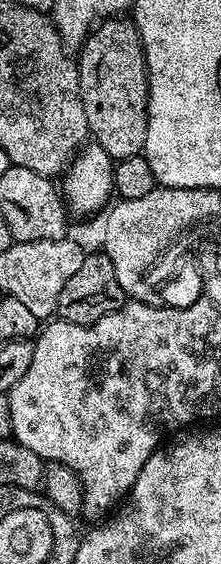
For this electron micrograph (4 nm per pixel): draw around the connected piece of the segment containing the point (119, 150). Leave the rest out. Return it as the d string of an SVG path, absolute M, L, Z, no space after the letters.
M115 16L99 22L82 41L76 54L76 61L80 80L80 100L84 104L84 116L88 116L88 128L93 145L104 148L104 152L111 160L143 153L148 140L148 76L142 41L133 21Z

